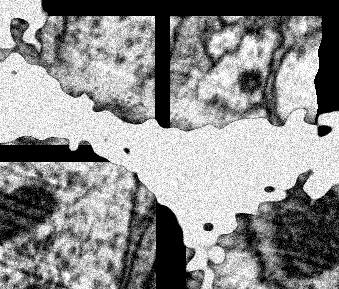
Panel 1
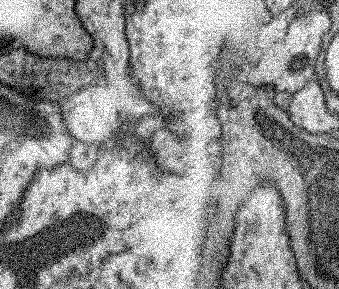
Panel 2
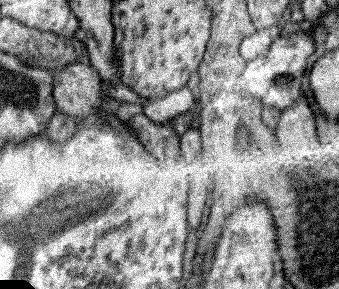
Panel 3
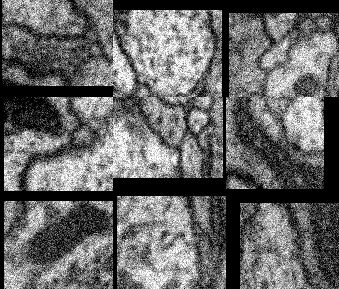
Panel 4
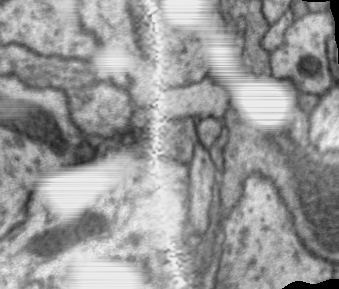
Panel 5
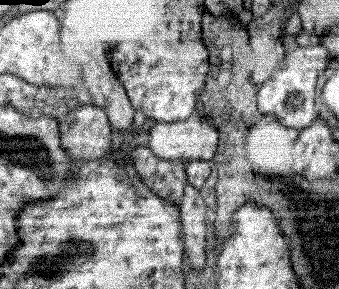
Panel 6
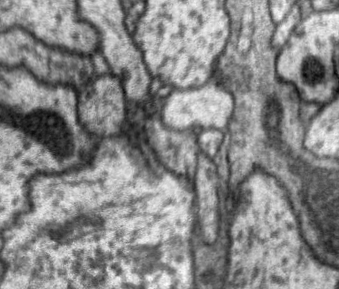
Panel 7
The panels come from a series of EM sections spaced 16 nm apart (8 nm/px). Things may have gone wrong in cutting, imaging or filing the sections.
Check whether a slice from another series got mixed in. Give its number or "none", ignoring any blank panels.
none

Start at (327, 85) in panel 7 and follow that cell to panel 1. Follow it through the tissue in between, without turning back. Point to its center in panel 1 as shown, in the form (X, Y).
(241, 80)

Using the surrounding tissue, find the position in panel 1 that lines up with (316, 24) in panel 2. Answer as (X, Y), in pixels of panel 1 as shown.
(269, 40)

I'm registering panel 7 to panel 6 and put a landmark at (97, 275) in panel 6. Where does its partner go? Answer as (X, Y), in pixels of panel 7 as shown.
(103, 243)

